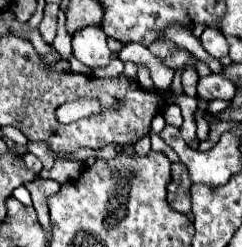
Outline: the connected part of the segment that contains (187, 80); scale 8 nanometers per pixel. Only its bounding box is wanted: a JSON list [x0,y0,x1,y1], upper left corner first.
[181,68,197,96]

